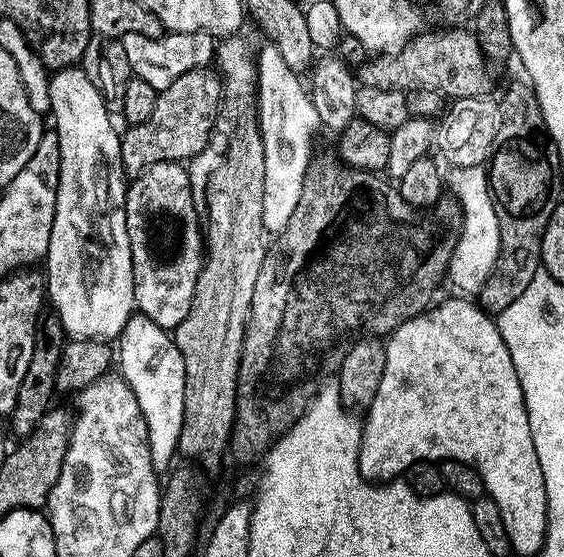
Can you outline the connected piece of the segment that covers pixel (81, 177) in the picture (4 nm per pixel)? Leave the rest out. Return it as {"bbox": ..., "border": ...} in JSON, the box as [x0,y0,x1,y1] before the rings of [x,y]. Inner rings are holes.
{"bbox":[44,67,136,343],"border":[[[80,67],[59,69],[51,76],[50,113],[54,117],[52,131],[58,136],[60,147],[60,171],[58,185],[52,191],[56,203],[53,205],[52,231],[44,258],[48,305],[54,308],[51,309],[53,316],[58,318],[67,338],[110,343],[121,335],[125,324],[136,312],[132,251],[126,226],[128,174],[120,159],[122,139],[119,130],[114,130],[110,122],[112,113],[106,108],[105,99]]]}

